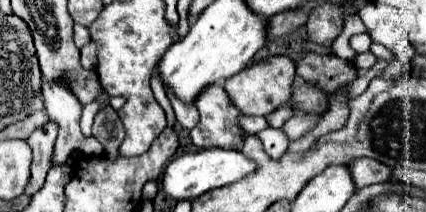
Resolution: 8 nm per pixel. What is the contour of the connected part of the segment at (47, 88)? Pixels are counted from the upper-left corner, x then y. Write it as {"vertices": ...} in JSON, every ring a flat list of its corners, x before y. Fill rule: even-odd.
{"vertices":[[43,80,41,94,49,118,59,126,53,164,63,164,74,149,85,155,97,155,103,152,103,146,96,138,85,138,81,134,79,118,83,104,71,92,69,80,53,80,53,82]]}

